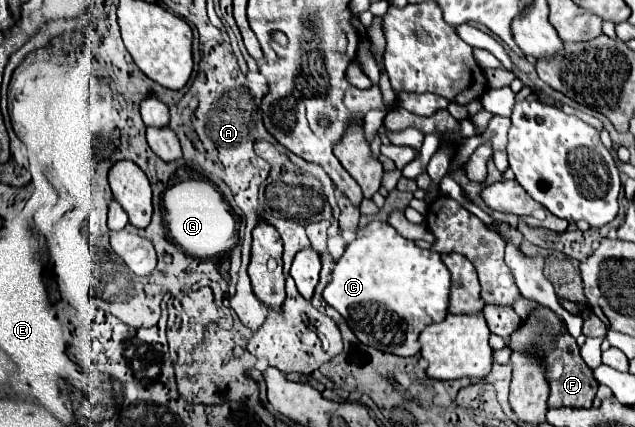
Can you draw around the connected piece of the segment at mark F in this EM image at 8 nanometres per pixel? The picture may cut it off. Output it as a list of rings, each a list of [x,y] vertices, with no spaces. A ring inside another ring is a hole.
[[[538,305],[526,321],[520,323],[520,327],[512,333],[510,339],[510,349],[512,351],[522,351],[522,353],[534,353],[538,359],[542,359],[546,381],[550,385],[550,397],[548,397],[548,407],[592,407],[592,401],[596,397],[598,381],[594,379],[592,371],[580,357],[580,347],[576,345],[576,339],[568,333],[566,323],[546,305]]]

